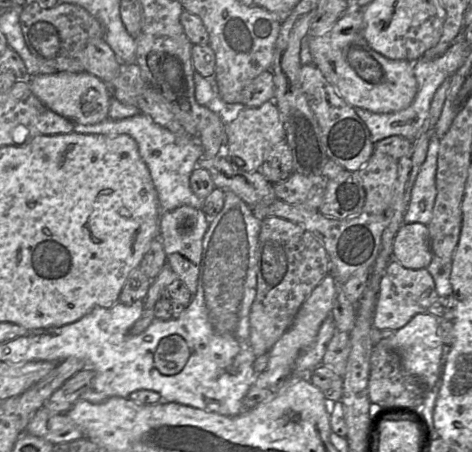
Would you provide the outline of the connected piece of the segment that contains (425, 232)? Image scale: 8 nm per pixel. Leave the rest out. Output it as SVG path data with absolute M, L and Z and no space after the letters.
M422 223L403 224L393 242L393 259L408 269L427 268L434 254L428 227Z

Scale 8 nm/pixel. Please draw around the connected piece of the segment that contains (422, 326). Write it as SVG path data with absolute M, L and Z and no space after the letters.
M424 312L414 316L409 323L397 330L390 339L390 346L398 353L404 370L414 374L422 384L425 397L440 380L443 369L443 341L438 334L440 319Z

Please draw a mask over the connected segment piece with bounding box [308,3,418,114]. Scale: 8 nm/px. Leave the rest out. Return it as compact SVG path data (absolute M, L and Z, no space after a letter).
M350 3L350 9L327 32L309 38L313 64L353 108L362 108L380 114L404 110L411 105L418 91L413 63L388 59L369 46L364 37L361 9Z

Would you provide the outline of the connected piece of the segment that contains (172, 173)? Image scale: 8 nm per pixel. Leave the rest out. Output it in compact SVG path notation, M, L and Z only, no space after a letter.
M139 113L121 120L106 120L92 125L75 124L73 132L80 134L102 134L114 137L126 134L132 137L138 146L141 158L150 172L155 186L159 208L162 212L174 210L180 206L202 209L203 200L198 198L190 187L190 176L203 157L204 150L197 138L186 134L174 134L156 124L149 116Z

